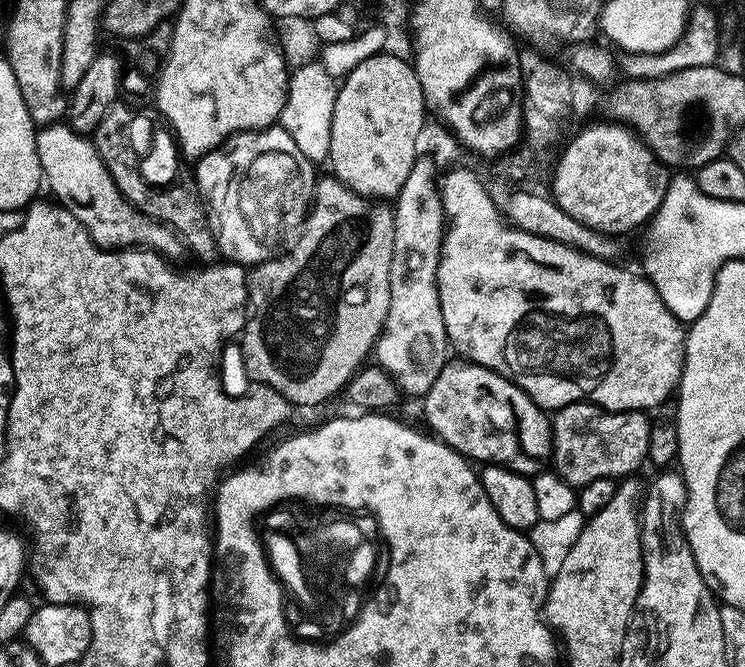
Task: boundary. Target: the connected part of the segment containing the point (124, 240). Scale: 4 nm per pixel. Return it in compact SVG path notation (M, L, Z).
M63 123L50 124L44 127L41 127L36 134L36 149L38 150L38 162L40 163L40 171L42 173L43 183L46 185L46 188L49 188L53 192L55 199L61 204L66 210L70 210L74 214L74 218L78 218L78 222L82 222L82 226L90 234L90 238L95 242L97 248L103 248L105 250L128 250L133 246L143 246L145 249L151 250L153 252L160 253L161 256L165 258L173 258L179 252L182 252L182 241L167 224L161 224L159 220L151 220L146 214L142 214L131 202L126 199L125 196L118 190L118 186L114 186L114 178L110 178L110 174L106 170L106 166L100 160L100 149L96 147L95 143L91 139L85 138L83 135L80 135L74 129L69 126L65 126Z

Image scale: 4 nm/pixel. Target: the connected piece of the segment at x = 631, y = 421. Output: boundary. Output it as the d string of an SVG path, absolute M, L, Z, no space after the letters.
M581 402L555 409L552 421L552 458L555 472L568 484L583 486L598 478L628 478L640 463L647 461L652 421L643 411L607 412L596 404Z

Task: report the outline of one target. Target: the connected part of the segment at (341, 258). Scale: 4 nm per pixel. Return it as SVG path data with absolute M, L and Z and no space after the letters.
M335 178L321 179L316 186L314 203L310 209L310 215L304 221L300 229L296 243L287 249L283 254L275 256L255 265L248 272L248 283L250 285L250 308L255 315L245 323L242 333L242 347L245 358L245 368L249 377L268 388L273 388L280 396L289 400L289 405L297 404L320 404L324 401L331 401L336 395L335 392L345 387L348 381L360 370L362 361L373 351L374 345L383 330L383 322L386 318L387 307L390 301L390 270L391 254L394 250L394 218L393 209L384 202L373 202L369 197L360 196L357 192L351 192L344 184Z

